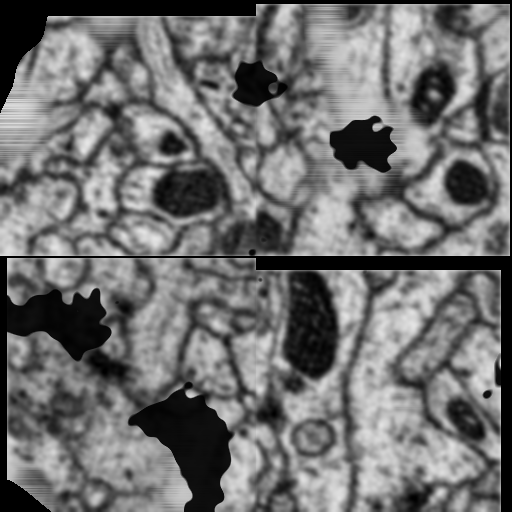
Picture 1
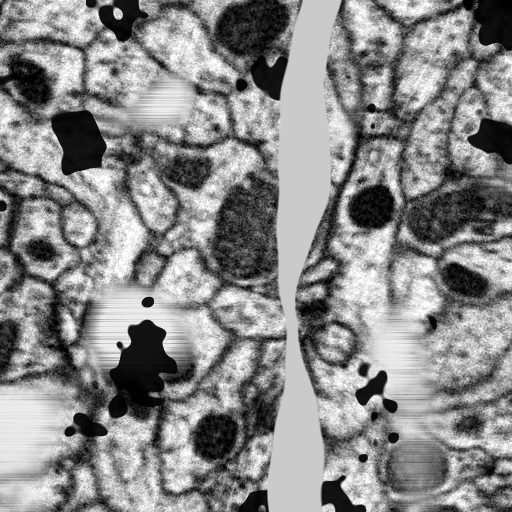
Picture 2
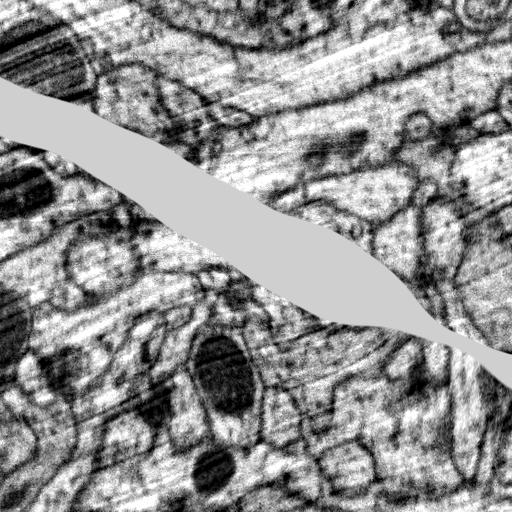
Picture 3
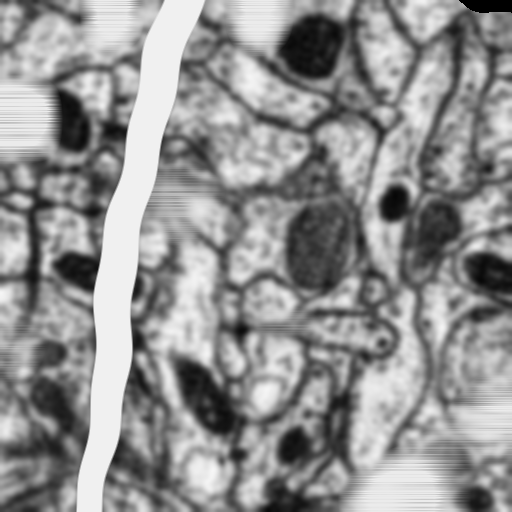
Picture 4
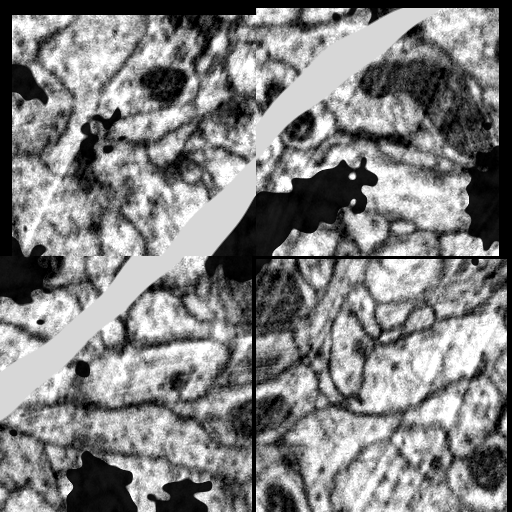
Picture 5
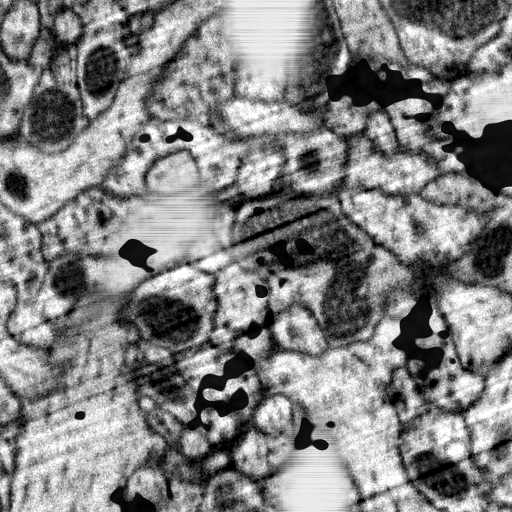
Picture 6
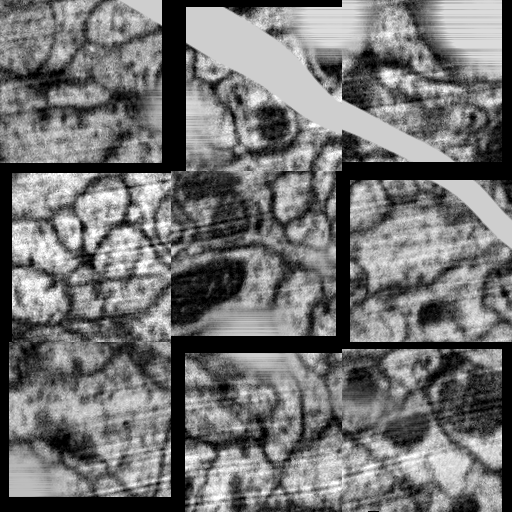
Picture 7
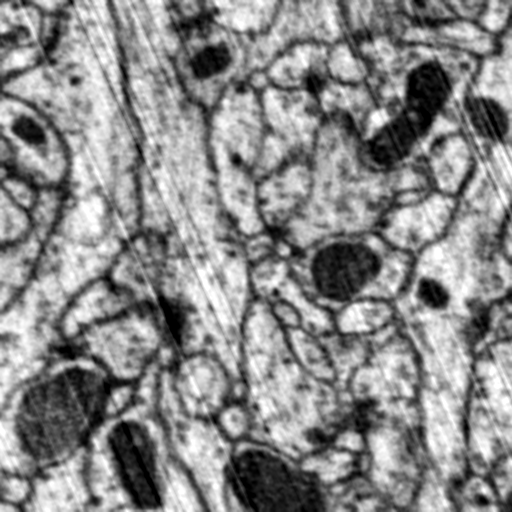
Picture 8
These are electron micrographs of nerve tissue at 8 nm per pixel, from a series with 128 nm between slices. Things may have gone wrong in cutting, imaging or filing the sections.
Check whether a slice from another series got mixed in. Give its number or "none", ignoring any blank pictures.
none

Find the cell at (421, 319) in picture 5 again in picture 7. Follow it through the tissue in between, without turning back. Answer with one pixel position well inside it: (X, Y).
(226, 191)

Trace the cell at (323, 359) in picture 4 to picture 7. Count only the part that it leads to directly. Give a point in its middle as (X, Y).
(314, 229)

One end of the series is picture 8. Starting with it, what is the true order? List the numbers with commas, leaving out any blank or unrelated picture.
8, 3, 1, 7, 5, 4, 2, 6

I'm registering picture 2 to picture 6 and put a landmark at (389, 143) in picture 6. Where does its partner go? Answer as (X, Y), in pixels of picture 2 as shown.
(396, 130)

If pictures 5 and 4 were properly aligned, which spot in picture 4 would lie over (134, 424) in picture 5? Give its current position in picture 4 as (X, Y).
(448, 130)

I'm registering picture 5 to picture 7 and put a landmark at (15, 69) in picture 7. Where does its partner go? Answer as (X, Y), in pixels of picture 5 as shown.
(42, 155)

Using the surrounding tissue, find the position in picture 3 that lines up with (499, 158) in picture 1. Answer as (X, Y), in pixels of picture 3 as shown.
(97, 60)

